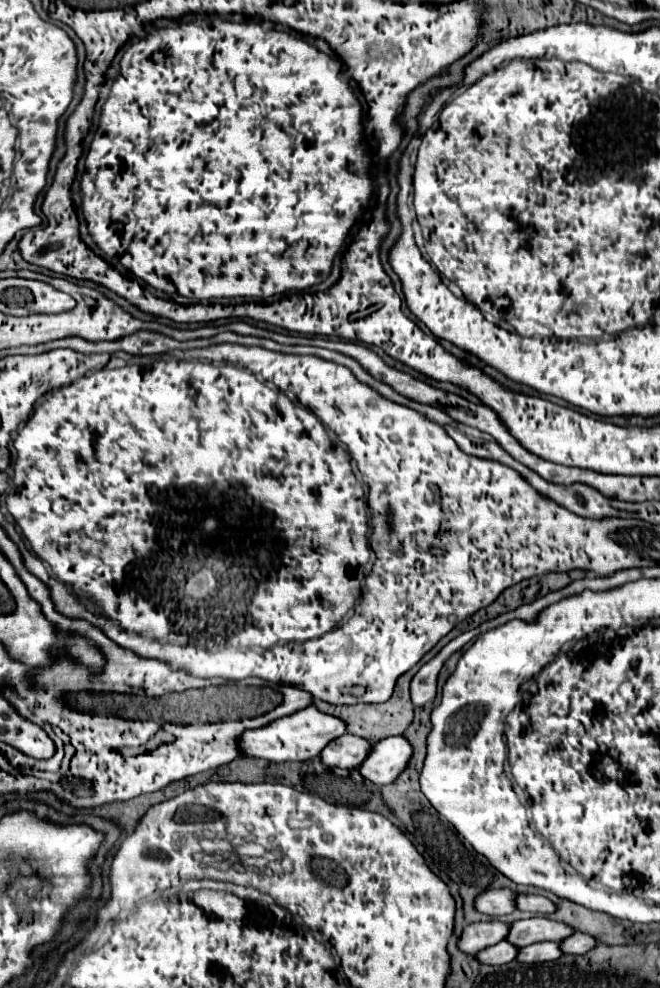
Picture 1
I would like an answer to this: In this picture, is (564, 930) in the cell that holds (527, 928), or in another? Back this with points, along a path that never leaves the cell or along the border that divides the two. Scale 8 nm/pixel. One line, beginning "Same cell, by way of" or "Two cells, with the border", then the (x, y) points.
Same cell, by way of (545, 927)

